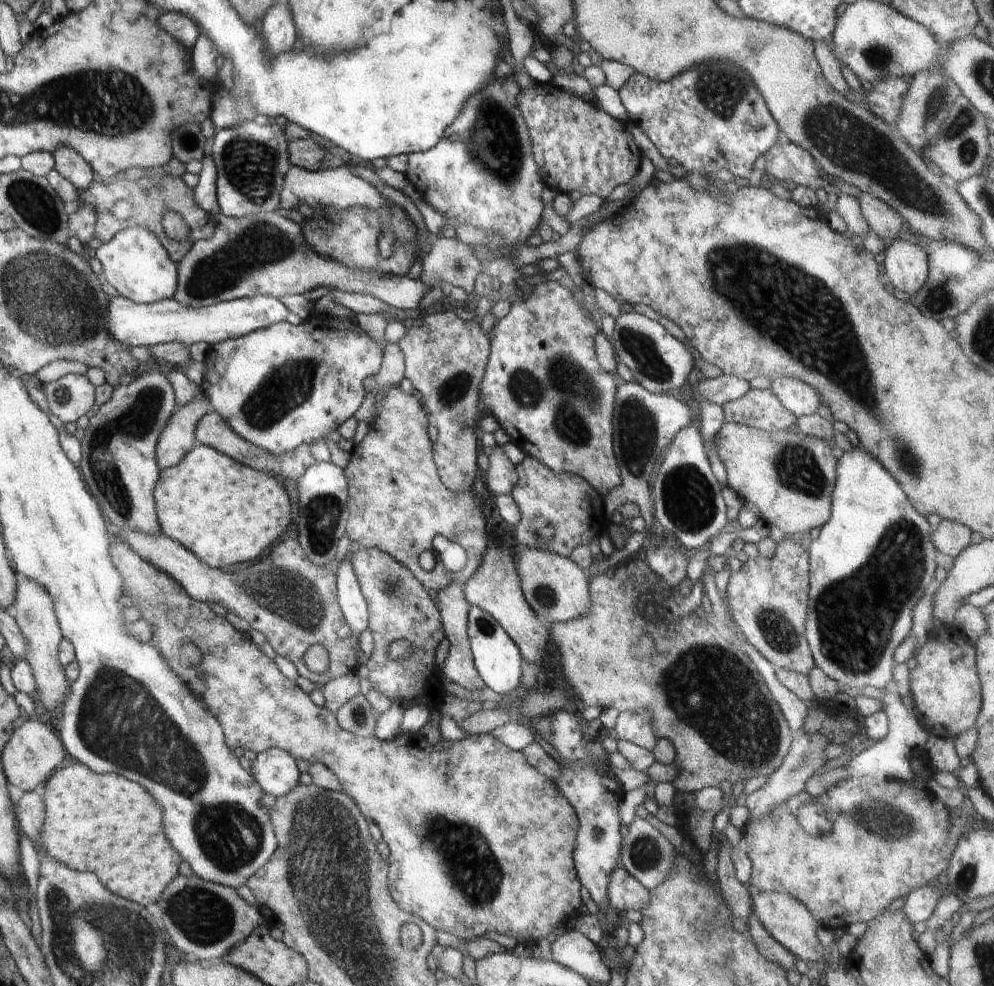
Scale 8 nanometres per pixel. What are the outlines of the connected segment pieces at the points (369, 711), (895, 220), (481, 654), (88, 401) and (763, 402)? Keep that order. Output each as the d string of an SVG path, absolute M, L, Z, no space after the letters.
M356 694L335 712L340 728L362 738L374 737L378 715L364 694Z
M866 192L860 193L858 204L860 204L862 216L864 216L869 228L879 237L897 237L898 232L902 230L902 224L904 224L902 216L883 200L877 199Z
M476 606L468 611L468 640L472 652L474 666L484 684L498 694L508 694L522 687L522 671L524 662L516 643L506 634L502 625L490 613Z
M68 373L42 389L50 412L63 423L76 422L94 404L94 386L84 374Z
M750 389L744 396L725 402L722 410L728 424L742 424L766 432L788 430L797 419L770 389Z

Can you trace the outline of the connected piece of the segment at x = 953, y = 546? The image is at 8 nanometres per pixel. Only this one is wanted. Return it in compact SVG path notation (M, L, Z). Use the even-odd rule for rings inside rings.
M942 519L931 533L932 544L938 555L957 557L971 543L971 530L960 522Z

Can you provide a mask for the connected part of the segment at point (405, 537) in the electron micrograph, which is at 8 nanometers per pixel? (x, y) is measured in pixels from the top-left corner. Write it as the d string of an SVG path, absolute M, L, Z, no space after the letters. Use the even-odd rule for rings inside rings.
M392 386L385 394L383 401L377 405L376 417L373 419L368 434L362 442L356 444L351 451L350 462L343 470L347 478L349 517L346 534L352 541L353 548L377 548L390 554L402 566L405 566L416 577L416 580L427 590L442 591L450 583L465 584L470 578L486 552L490 534L487 532L486 521L489 514L488 497L480 498L471 492L456 494L450 492L438 478L436 466L432 462L432 442L428 438L428 414L424 414L418 404L420 396L413 392L403 393L399 386ZM434 524L436 534L458 542L465 550L466 562L464 568L456 574L436 567L428 572L418 564L418 556L424 550L433 551Z

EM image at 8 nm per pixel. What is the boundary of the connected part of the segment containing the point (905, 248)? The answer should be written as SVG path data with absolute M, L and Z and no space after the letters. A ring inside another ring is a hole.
M897 239L886 248L882 273L893 290L900 290L913 297L926 284L929 275L927 252L910 240Z

